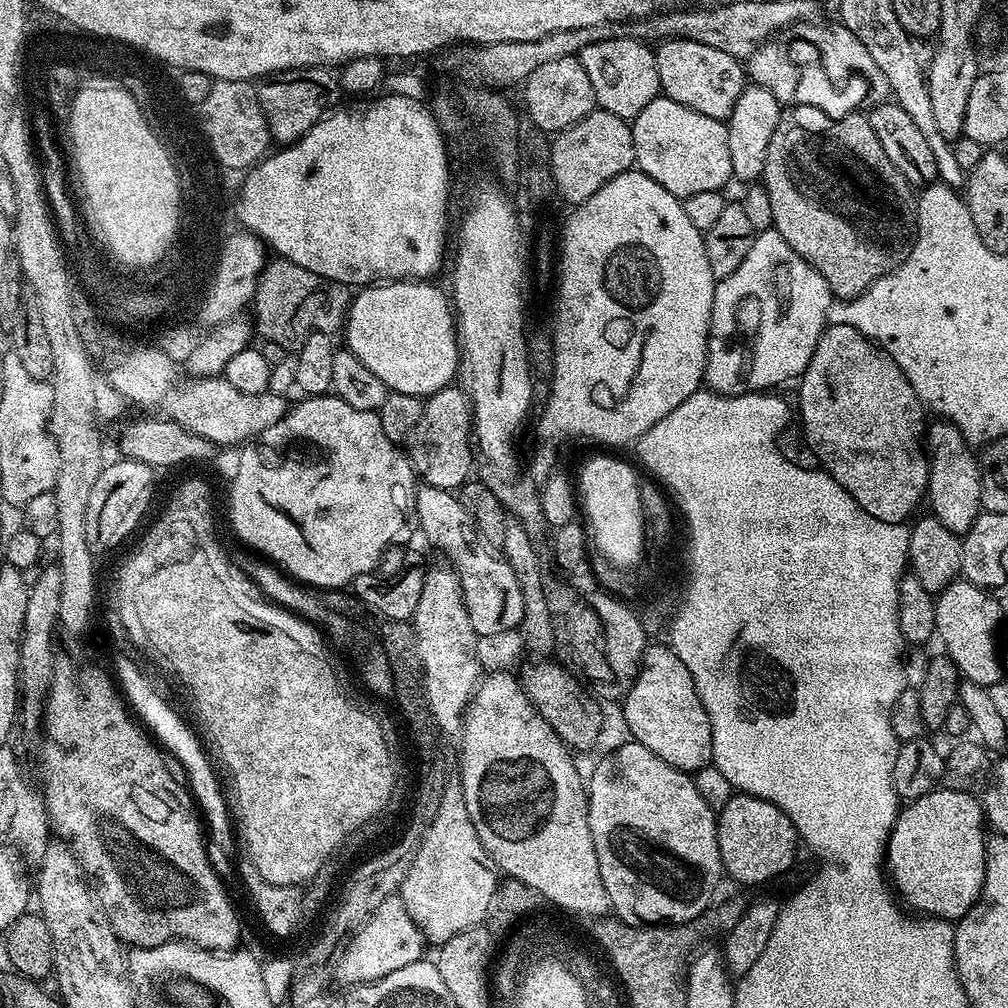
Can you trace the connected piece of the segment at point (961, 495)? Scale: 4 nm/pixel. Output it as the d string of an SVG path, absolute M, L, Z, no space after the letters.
M936 418L927 425L926 440L930 445L928 461L927 503L932 503L931 515L946 526L946 530L966 534L980 515L980 462L977 453L970 447L967 438L948 420Z

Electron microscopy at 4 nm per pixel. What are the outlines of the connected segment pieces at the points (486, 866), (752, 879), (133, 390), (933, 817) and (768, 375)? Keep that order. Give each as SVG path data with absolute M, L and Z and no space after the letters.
M448 788L444 805L433 811L430 819L428 832L398 894L425 941L439 946L462 930L483 925L486 906L490 906L489 899L494 898L498 885L498 872L478 838L478 830L474 830L474 822L470 822L469 812L464 812L456 788Z
M733 794L730 802L726 802L724 809L717 815L716 833L724 872L732 875L740 884L764 884L767 880L782 875L796 860L796 844L798 848L796 827L790 822L790 818L786 818L786 814L782 814L782 810L778 810L778 806L757 796Z
M143 346L135 348L120 357L116 371L107 378L113 388L126 399L142 404L143 409L155 410L167 419L178 422L186 430L197 432L214 446L220 444L243 445L260 436L262 430L274 426L285 416L290 407L289 401L279 392L259 392L242 394L234 390L230 382L220 376L201 376L183 380L177 363L166 353Z
M937 786L925 796L905 803L897 815L886 849L886 872L891 887L913 913L934 916L937 920L959 921L976 905L984 889L985 847L986 817L981 801L971 792Z
M775 230L759 233L746 253L742 266L726 278L717 280L708 327L708 357L704 367L704 384L722 396L741 396L747 392L776 390L787 380L803 376L814 346L828 324L828 311L834 297L826 278L794 250L786 238Z

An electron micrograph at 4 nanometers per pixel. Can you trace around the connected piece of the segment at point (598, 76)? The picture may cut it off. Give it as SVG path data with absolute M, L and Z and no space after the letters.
M635 38L603 40L586 46L579 52L582 70L594 86L597 105L603 111L631 122L655 96L661 95L655 51L645 41Z

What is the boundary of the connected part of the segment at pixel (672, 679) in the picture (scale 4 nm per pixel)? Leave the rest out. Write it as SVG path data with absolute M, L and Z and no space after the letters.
M649 643L644 649L644 657L640 659L640 671L636 679L631 681L628 693L624 696L624 724L633 741L646 750L658 754L662 762L674 766L678 770L695 774L700 768L709 767L712 758L712 731L710 718L702 706L702 698L698 698L698 690L694 686L694 678L690 678L690 670L682 666L682 658L674 655L667 643Z

